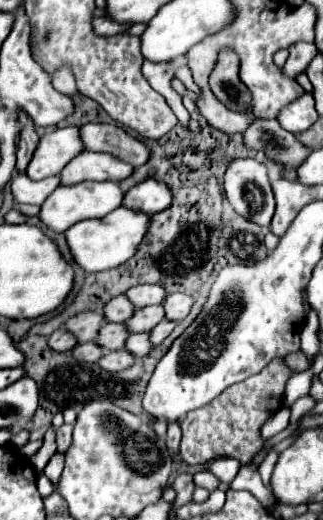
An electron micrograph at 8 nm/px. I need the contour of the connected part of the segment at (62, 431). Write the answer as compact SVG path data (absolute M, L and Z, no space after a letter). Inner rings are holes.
M63 423L57 429L57 453L65 453L67 447L71 445L71 431L73 431L73 425L67 425L67 423Z

